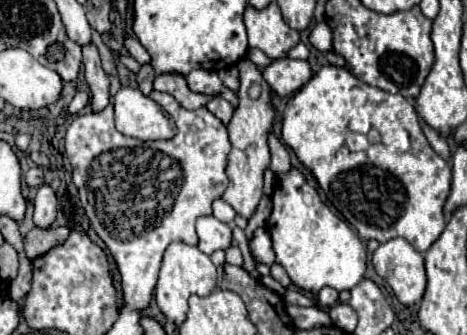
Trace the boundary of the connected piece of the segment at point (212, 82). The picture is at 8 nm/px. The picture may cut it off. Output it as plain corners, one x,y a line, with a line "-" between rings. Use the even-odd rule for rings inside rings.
193,70
187,74
187,84
193,92
201,92
201,94
221,94
223,98
227,98
227,102
231,102
233,108
239,106
239,98
235,92
227,90
219,76
215,72
209,70

